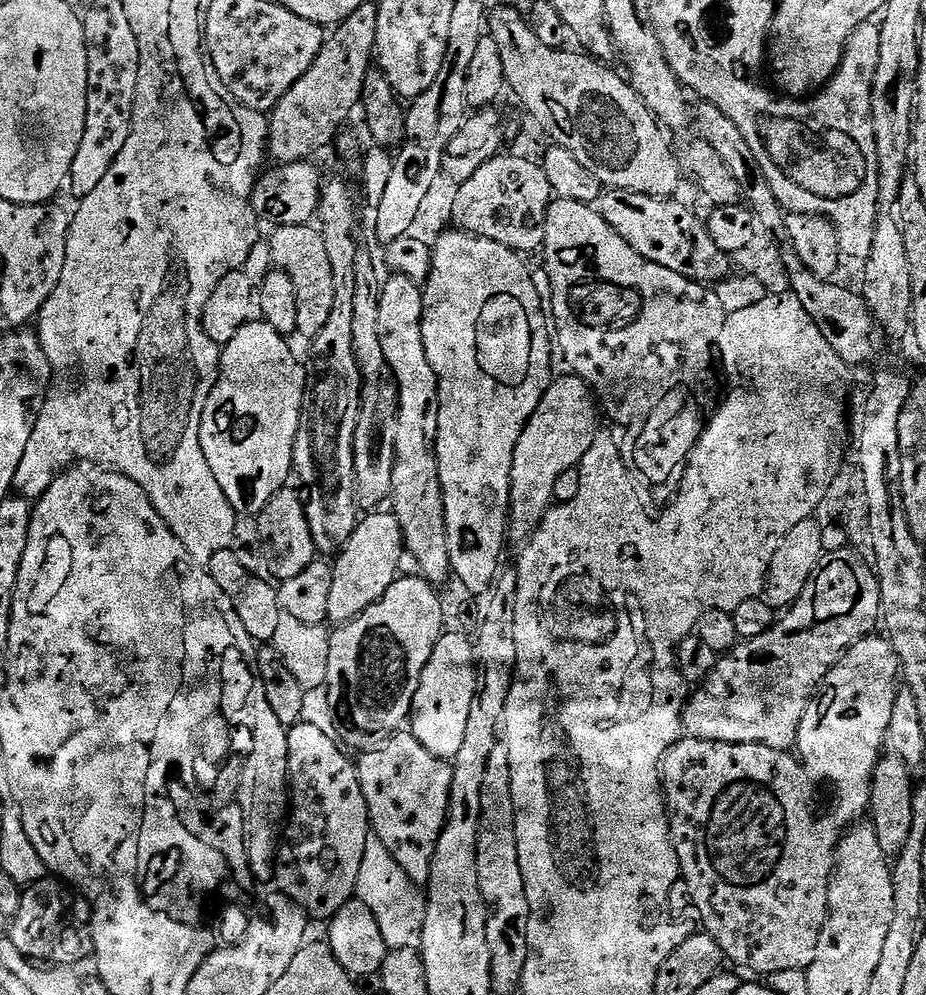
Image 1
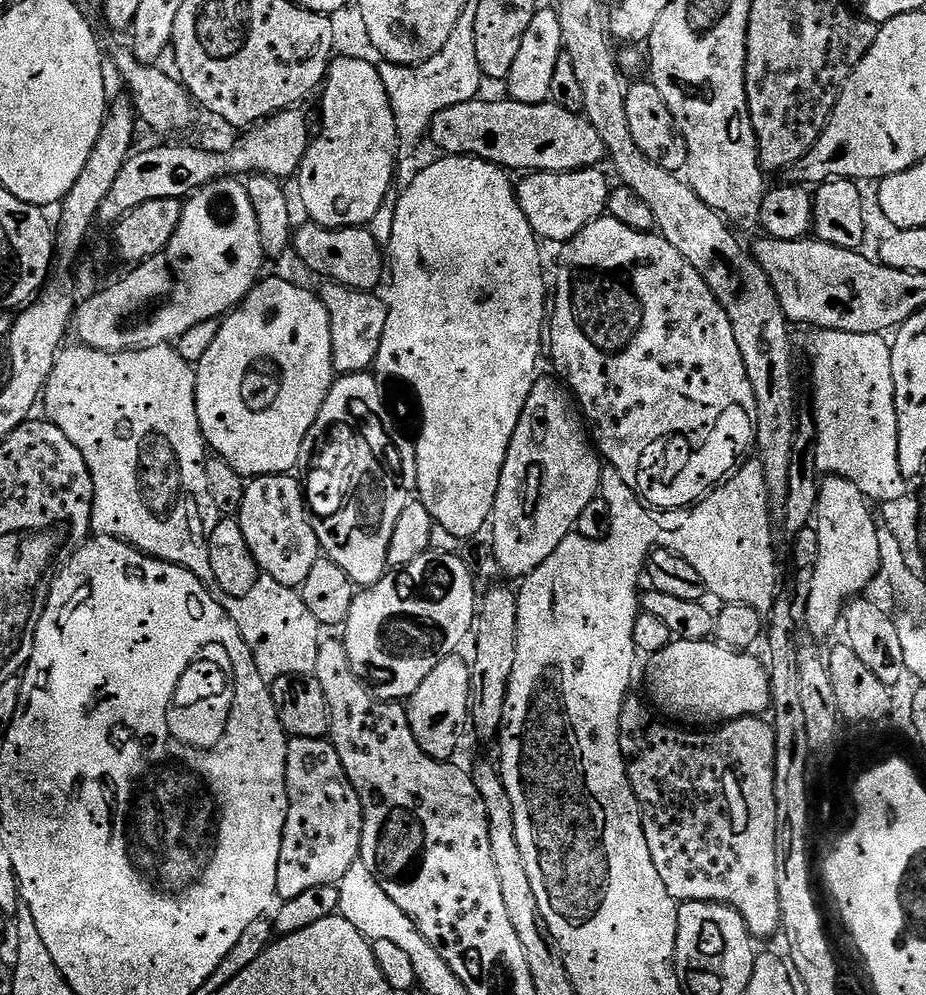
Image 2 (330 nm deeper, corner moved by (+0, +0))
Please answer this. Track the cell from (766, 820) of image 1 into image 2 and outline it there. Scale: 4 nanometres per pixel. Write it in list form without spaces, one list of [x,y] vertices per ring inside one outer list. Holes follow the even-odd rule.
[[[635,694],[629,695],[622,706],[622,714],[618,718],[618,738],[620,739],[620,753],[628,771],[628,781],[636,799],[636,806],[640,814],[640,824],[644,828],[646,846],[650,846],[650,858],[654,858],[654,867],[658,870],[658,877],[666,890],[678,902],[701,900],[711,904],[724,904],[727,908],[739,914],[748,928],[749,936],[772,936],[781,931],[780,907],[778,906],[778,888],[774,882],[774,730],[767,719],[760,716],[742,716],[739,720],[730,720],[727,724],[713,727],[711,730],[685,730],[680,726],[673,726],[654,715],[653,709],[643,699],[639,700]]]

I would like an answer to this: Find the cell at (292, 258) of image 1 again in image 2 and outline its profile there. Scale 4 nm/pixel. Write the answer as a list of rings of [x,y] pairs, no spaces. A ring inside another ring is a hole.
[[[333,282],[324,285],[325,288],[319,289],[318,295],[330,314],[333,373],[344,376],[369,371],[376,363],[382,330],[386,330],[387,303],[381,297],[379,300],[371,291],[358,292]]]

